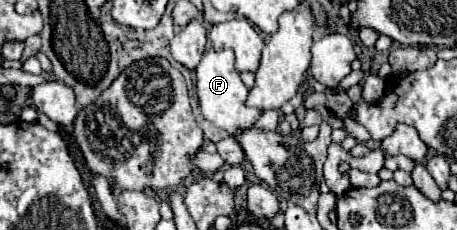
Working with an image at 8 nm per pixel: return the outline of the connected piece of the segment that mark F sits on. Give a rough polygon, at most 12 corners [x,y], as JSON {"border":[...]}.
{"border":[[207,50],[195,68],[203,116],[235,134],[259,118],[233,50]]}

